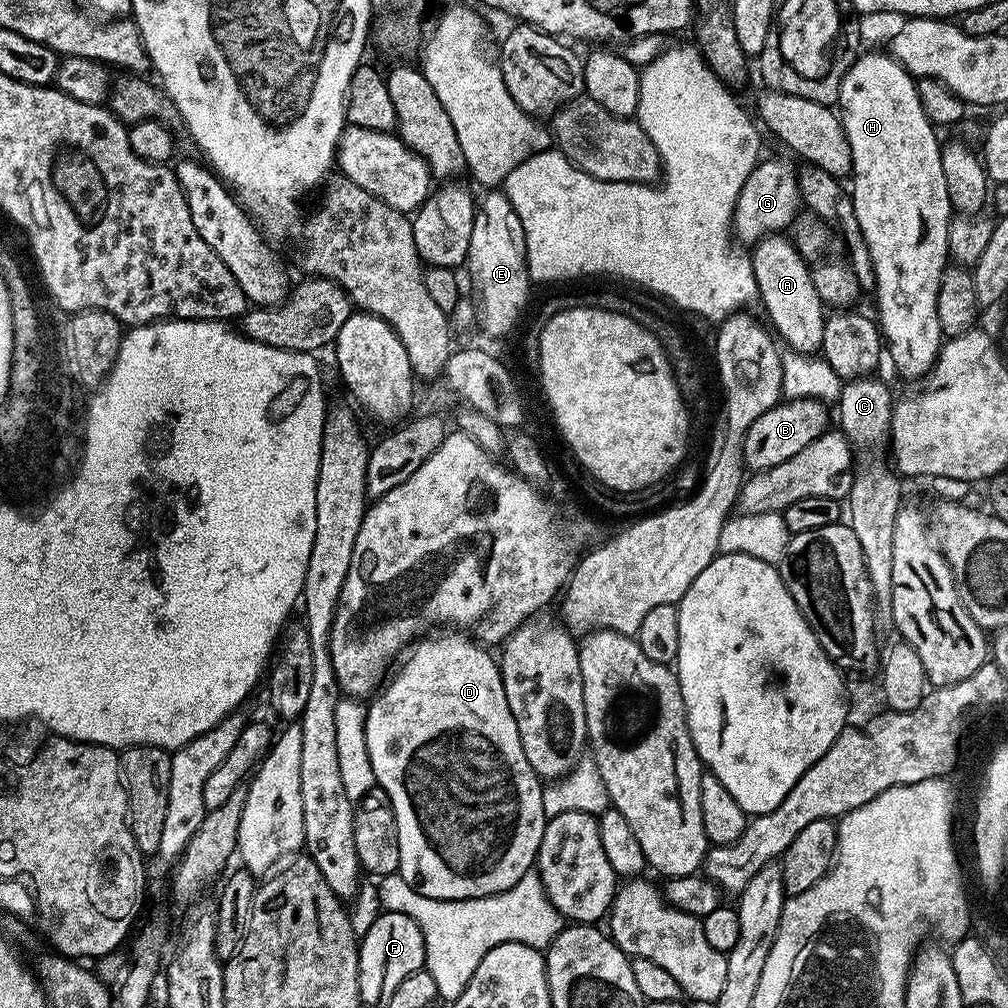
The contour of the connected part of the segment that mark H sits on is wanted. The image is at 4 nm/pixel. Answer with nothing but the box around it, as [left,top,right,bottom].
[838,51,954,381]

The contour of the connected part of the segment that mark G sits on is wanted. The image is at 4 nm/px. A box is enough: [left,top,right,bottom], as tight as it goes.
[732,159,802,246]

